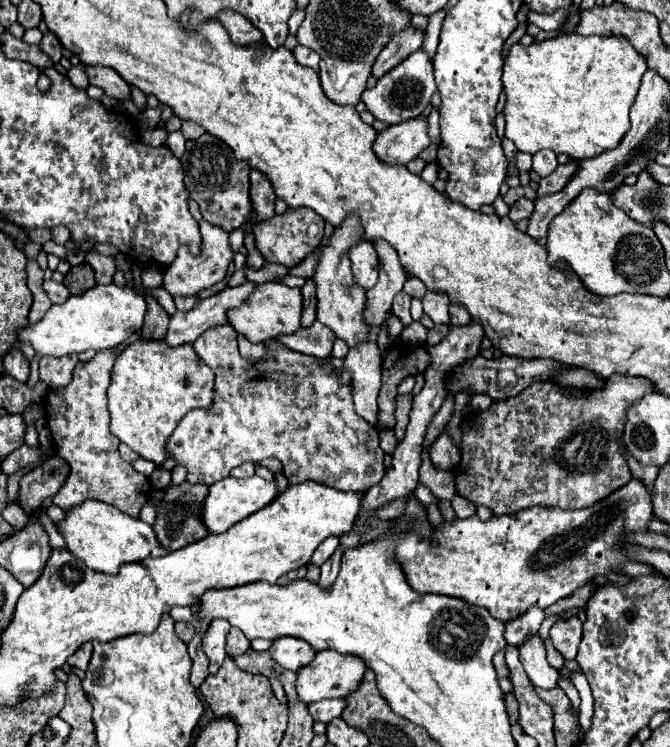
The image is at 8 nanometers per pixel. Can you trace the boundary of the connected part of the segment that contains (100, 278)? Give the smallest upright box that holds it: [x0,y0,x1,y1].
[86,251,116,285]

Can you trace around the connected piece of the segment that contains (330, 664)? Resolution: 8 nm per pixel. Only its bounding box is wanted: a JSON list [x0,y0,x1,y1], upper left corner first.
[296,649,366,703]

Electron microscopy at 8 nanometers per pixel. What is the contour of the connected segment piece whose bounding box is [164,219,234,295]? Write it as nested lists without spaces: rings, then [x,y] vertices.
[[[200,219],[200,233],[202,233],[200,253],[192,255],[188,247],[180,247],[176,261],[164,273],[164,289],[170,295],[196,295],[202,289],[208,289],[226,277],[228,265],[232,263],[232,257],[234,257],[234,251],[228,243],[228,231]]]

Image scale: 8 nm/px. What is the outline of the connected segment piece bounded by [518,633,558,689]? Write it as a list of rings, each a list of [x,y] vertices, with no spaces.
[[[538,633],[526,637],[524,643],[518,645],[520,661],[536,687],[554,689],[558,685],[558,671],[546,661],[546,649]]]

